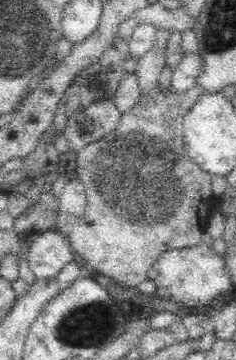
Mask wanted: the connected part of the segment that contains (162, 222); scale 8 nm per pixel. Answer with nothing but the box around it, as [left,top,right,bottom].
[56,84,212,287]

